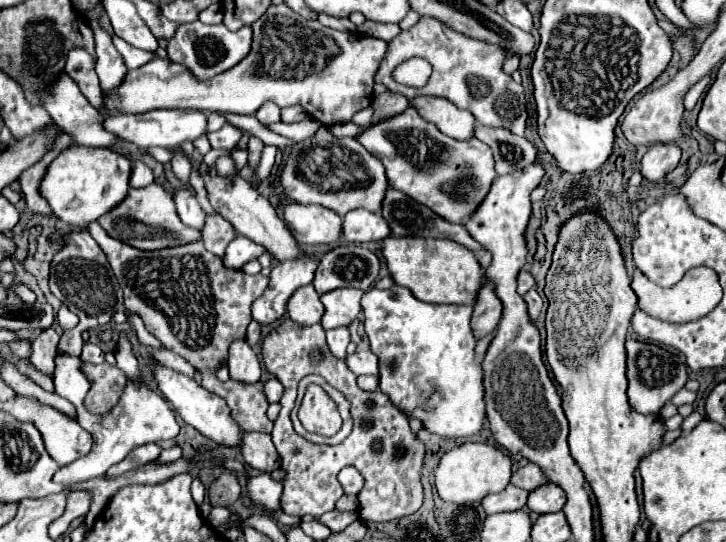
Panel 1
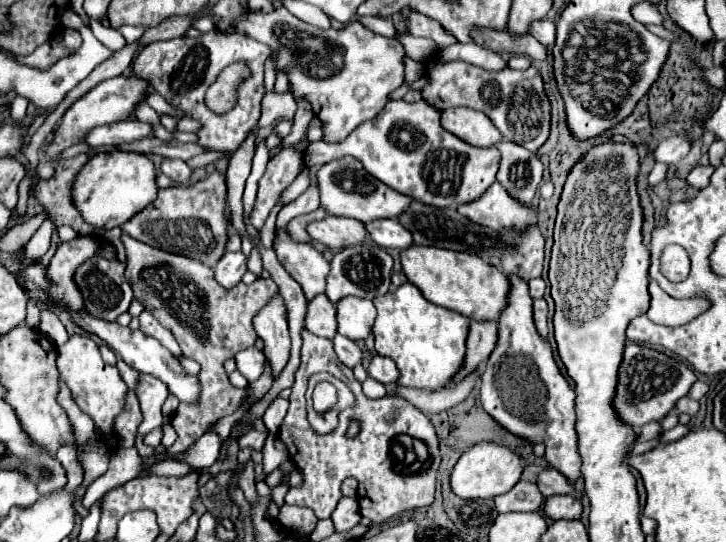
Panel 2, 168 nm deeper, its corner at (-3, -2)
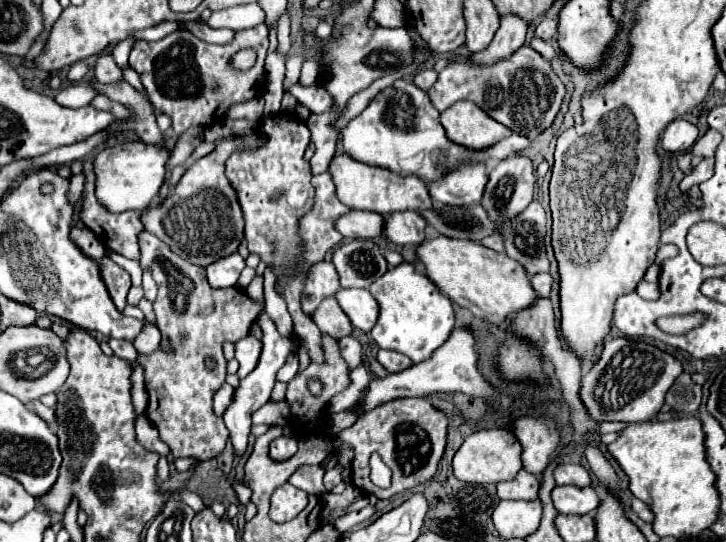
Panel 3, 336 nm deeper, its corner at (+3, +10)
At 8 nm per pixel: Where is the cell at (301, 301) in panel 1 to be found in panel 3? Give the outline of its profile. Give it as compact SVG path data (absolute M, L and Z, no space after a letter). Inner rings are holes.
M325 298L319 306L317 306L317 310L313 312L313 322L317 324L317 328L321 330L321 332L327 332L327 334L331 334L333 338L341 338L341 336L347 336L347 334L351 334L351 330L353 330L353 326L351 326L351 322L349 322L349 318L345 316L345 312L339 308L339 304L337 304L337 300L335 298Z

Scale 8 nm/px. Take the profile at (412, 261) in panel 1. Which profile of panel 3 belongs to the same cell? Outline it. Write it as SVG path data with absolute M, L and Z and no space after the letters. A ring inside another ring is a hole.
M437 236L417 246L417 258L423 262L431 282L461 308L471 310L477 318L501 324L507 316L517 314L537 300L525 268L505 254L497 254L477 242Z

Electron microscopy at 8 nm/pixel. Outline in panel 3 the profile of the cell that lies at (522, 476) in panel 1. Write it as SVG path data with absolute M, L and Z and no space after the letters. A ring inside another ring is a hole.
M559 464L553 470L555 484L573 484L573 486L589 486L589 472L581 464Z

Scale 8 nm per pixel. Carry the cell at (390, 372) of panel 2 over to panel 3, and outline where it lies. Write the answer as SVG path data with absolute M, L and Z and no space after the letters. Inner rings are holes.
M379 350L377 360L387 372L401 372L401 370L405 370L405 368L409 368L413 364L407 356L397 354L395 350Z

